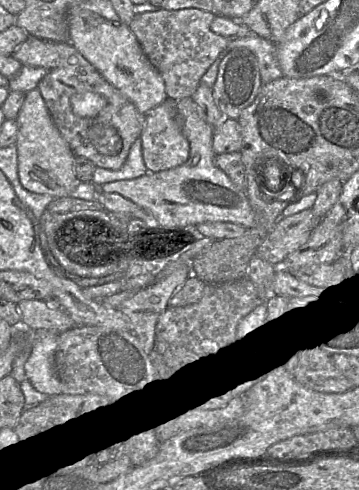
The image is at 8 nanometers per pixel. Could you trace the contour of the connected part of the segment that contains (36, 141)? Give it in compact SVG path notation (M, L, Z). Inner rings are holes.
M38 89L25 94L16 122L18 176L22 186L30 192L49 194L53 198L69 196L79 183L74 172L75 154L55 125Z

